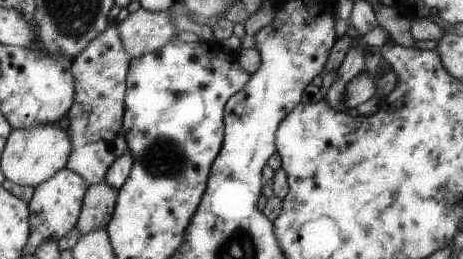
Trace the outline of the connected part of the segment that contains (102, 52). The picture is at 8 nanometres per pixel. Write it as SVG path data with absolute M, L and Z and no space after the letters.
M116 22L97 35L72 60L72 73L76 79L75 102L67 114L70 118L68 133L72 139L72 154L66 167L84 177L89 186L103 183L116 160L128 150L124 112L132 60L132 56L125 52Z

